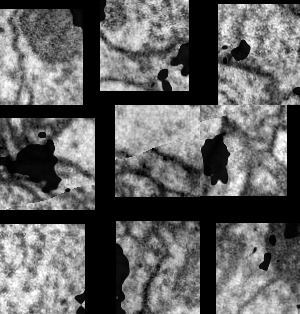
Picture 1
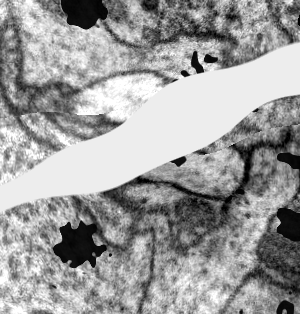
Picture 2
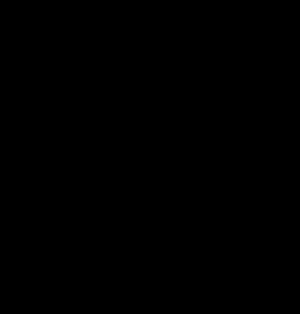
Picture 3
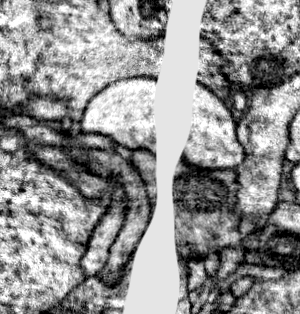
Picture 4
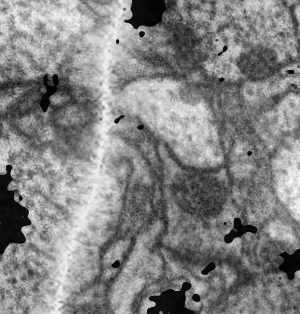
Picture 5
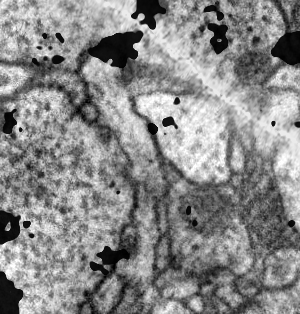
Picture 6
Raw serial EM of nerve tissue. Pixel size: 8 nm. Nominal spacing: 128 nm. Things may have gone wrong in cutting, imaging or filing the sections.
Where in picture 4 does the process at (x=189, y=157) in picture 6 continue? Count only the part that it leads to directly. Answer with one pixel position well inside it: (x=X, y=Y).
(x=142, y=113)

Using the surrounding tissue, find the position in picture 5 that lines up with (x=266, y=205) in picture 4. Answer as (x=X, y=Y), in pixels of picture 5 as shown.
(x=248, y=207)

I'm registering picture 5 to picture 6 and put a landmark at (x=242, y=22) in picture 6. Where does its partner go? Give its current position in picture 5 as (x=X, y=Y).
(x=250, y=17)

